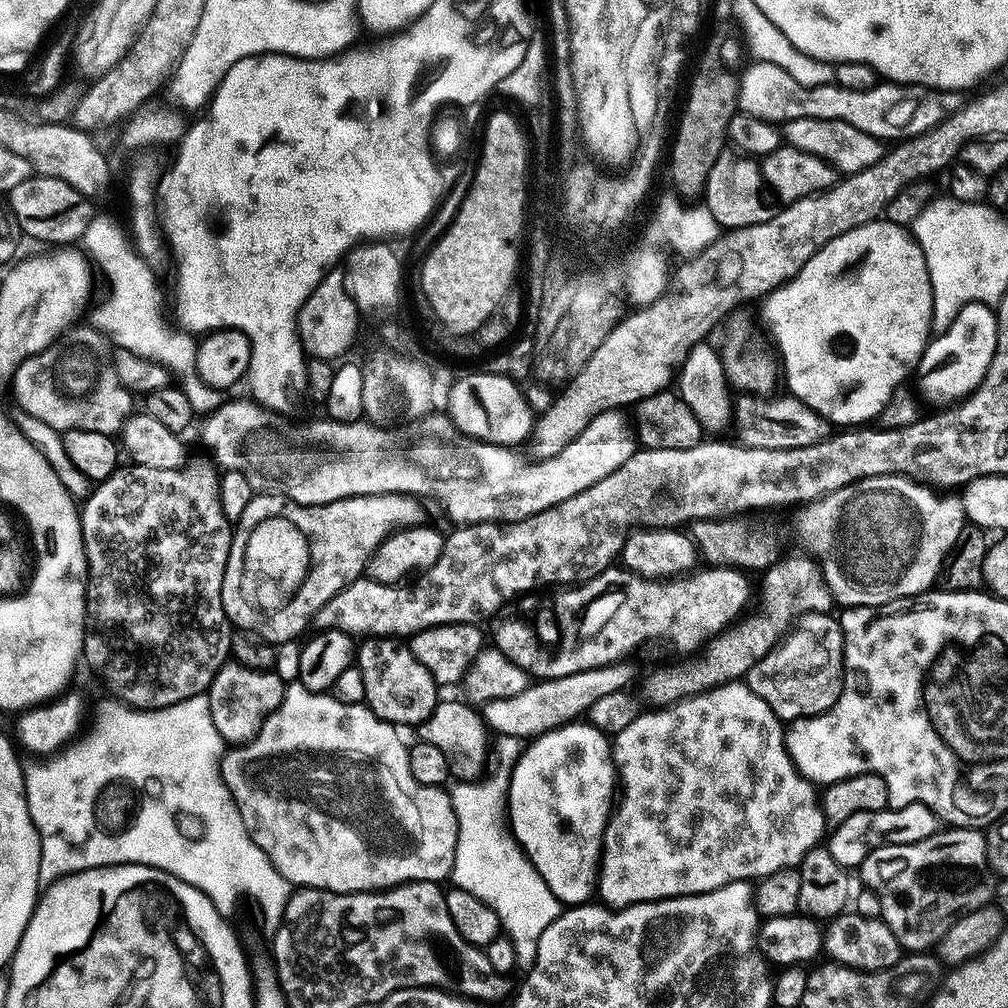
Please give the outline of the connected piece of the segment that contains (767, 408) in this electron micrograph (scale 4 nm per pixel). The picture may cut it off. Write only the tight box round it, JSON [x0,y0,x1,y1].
[734,394,830,450]

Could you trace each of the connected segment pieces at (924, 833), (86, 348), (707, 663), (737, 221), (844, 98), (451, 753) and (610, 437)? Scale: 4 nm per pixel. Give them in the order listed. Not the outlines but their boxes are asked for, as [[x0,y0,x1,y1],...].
[[826,804,942,870],[10,326,134,437],[639,555,834,706],[702,150,774,229],[738,60,962,142],[418,699,490,782],[204,398,638,526]]

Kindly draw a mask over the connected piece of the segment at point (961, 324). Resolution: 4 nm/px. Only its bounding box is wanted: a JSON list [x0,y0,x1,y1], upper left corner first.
[914,304,998,406]

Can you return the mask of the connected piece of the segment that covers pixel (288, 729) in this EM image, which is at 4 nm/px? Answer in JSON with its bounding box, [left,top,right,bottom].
[220,682,458,892]

